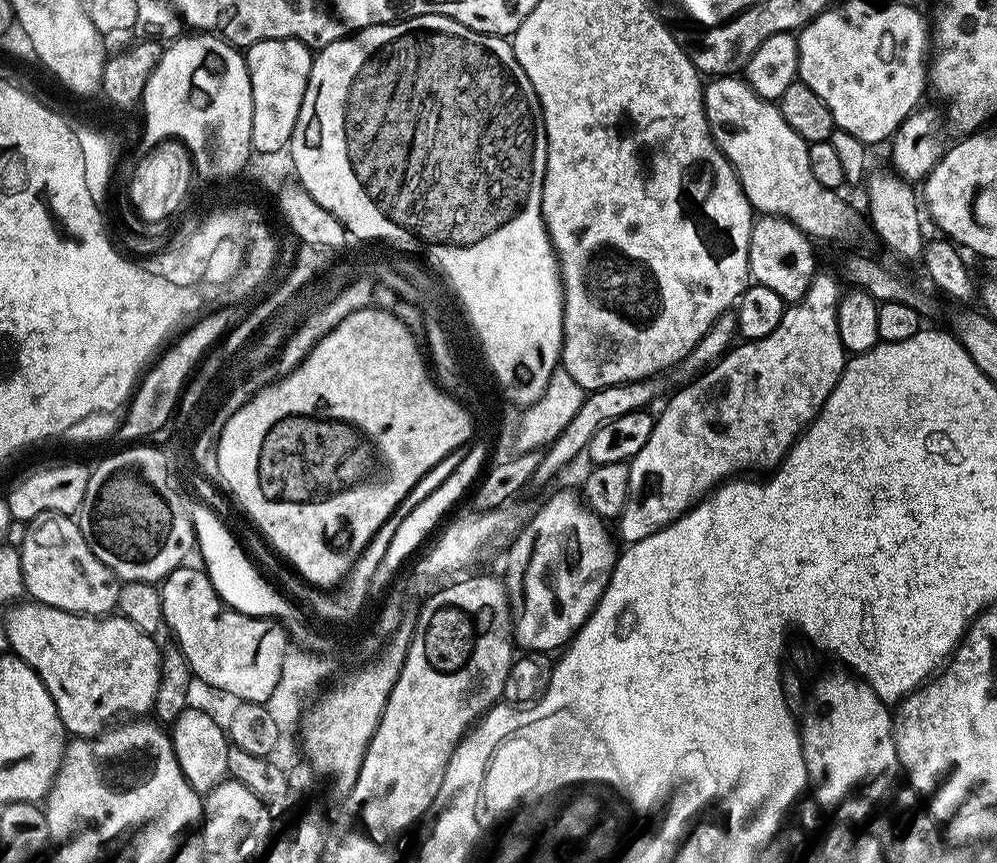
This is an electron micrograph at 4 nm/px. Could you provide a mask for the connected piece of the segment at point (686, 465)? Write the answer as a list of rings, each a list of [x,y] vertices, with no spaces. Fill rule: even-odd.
[[[814,275],[806,290],[806,294],[801,300],[789,303],[785,307],[784,313],[782,314],[782,322],[778,322],[778,326],[774,326],[771,334],[761,340],[749,340],[747,342],[737,343],[735,347],[725,352],[711,368],[697,376],[695,380],[685,383],[683,387],[673,391],[667,397],[666,403],[668,405],[661,410],[660,416],[658,412],[658,415],[655,417],[652,429],[650,430],[650,438],[646,438],[646,446],[642,446],[642,450],[638,450],[638,454],[628,464],[628,469],[630,470],[628,497],[626,498],[626,506],[622,510],[622,514],[618,517],[620,536],[624,539],[623,543],[625,545],[642,542],[642,538],[650,538],[650,534],[654,534],[668,527],[669,524],[676,521],[679,516],[683,516],[689,508],[699,504],[709,492],[719,488],[729,478],[735,477],[737,474],[747,473],[744,472],[747,468],[775,469],[776,465],[784,459],[785,454],[792,449],[800,433],[815,420],[821,408],[824,407],[826,398],[832,393],[836,383],[840,381],[840,375],[844,372],[846,363],[846,349],[843,342],[840,341],[840,331],[836,322],[836,309],[840,305],[842,288],[838,283],[837,277],[835,275],[833,276]]]

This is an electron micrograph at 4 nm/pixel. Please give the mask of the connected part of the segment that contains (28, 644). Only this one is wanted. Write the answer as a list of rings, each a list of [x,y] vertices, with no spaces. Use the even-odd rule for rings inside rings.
[[[24,603],[11,605],[3,617],[8,647],[42,678],[54,698],[65,733],[95,738],[117,718],[140,718],[153,711],[162,648],[149,633],[138,630],[134,622],[119,614],[83,616],[45,604]]]

